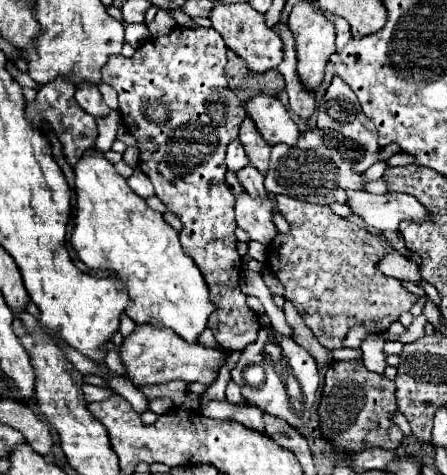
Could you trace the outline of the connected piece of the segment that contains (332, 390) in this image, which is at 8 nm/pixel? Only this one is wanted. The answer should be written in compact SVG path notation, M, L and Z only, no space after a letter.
M361 358L331 362L325 376L323 398L319 404L323 438L331 440L341 452L361 452L363 442L365 446L399 448L399 444L403 442L403 432L393 422L395 412L395 380L387 378L385 374L369 372Z

